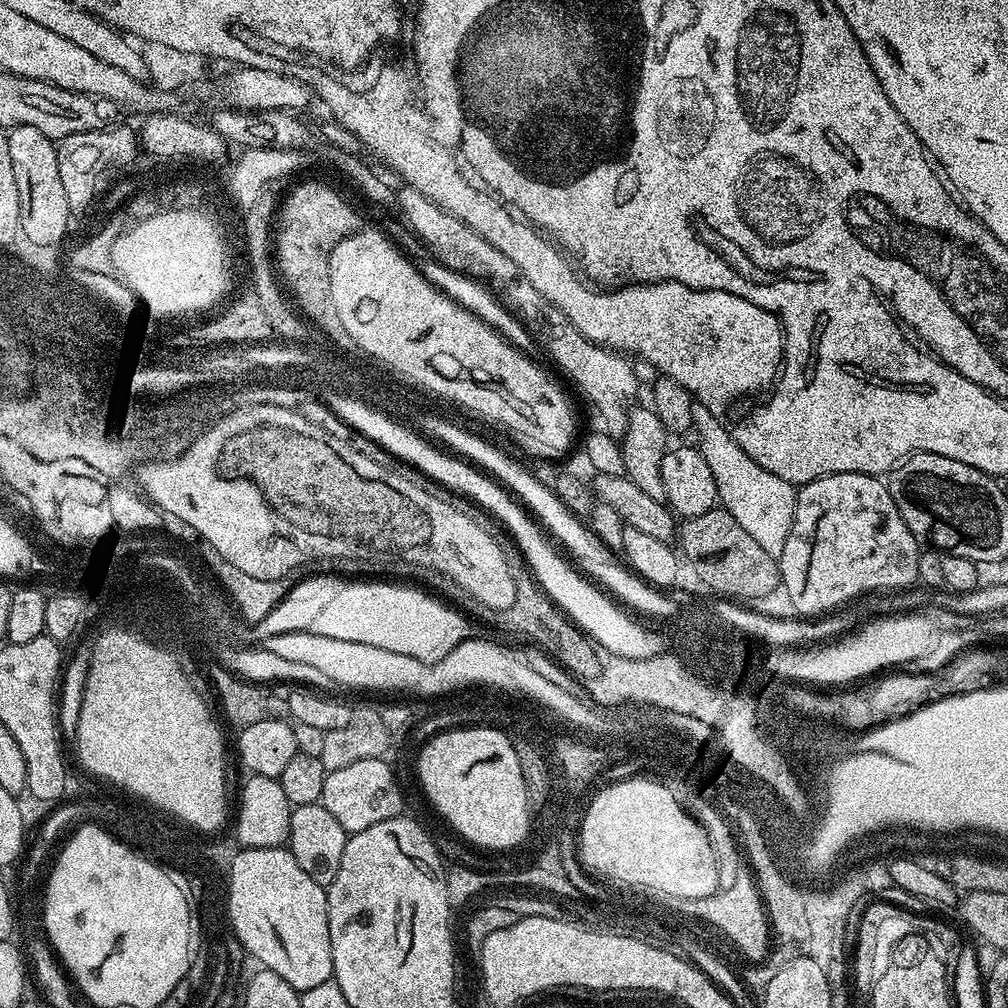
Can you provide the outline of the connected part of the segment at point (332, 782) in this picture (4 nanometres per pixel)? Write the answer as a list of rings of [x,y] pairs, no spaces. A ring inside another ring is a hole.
[[[362,758],[362,762],[350,762],[350,766],[326,774],[319,804],[330,810],[344,832],[351,834],[367,830],[369,826],[378,826],[378,822],[386,822],[405,811],[404,793],[396,780],[393,765],[386,761],[384,758]]]

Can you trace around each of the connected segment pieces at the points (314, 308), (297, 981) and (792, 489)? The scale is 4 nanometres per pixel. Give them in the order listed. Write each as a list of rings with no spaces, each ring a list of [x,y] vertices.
[[[308,180],[300,184],[288,197],[283,197],[282,207],[278,212],[278,231],[274,236],[274,267],[286,289],[287,295],[294,301],[295,307],[304,320],[315,323],[334,343],[345,343],[344,327],[338,318],[338,310],[334,310],[334,302],[330,298],[330,254],[344,236],[359,232],[362,221],[358,213],[352,209],[348,200],[343,200],[328,184],[319,184],[316,180]]]
[[[287,847],[242,848],[228,875],[227,912],[228,920],[236,931],[233,932],[235,939],[240,941],[245,953],[260,963],[257,965],[290,982],[297,992],[309,992],[314,990],[314,986],[322,986],[322,982],[333,979],[328,893],[325,885],[314,882],[314,878],[294,862],[294,854]]]
[[[695,403],[693,406],[693,424],[695,434],[700,435],[698,447],[702,458],[710,465],[714,474],[714,482],[718,486],[719,503],[766,550],[766,554],[779,557],[786,546],[786,538],[790,538],[790,526],[794,522],[796,509],[797,485],[778,478],[778,474],[770,474],[738,442],[732,437],[729,425],[720,421],[721,417],[712,412],[704,404]]]

